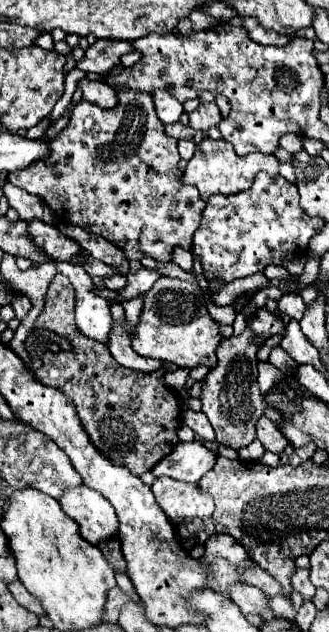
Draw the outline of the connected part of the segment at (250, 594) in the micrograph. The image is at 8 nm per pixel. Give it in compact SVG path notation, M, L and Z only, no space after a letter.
M234 583L230 589L230 599L240 607L244 615L248 613L260 615L264 609L270 609L268 597L260 589L246 583Z

